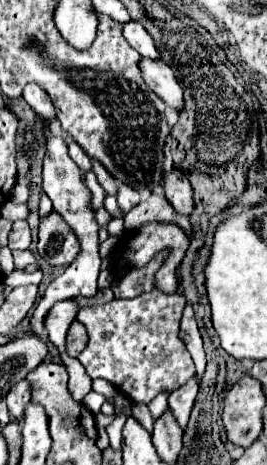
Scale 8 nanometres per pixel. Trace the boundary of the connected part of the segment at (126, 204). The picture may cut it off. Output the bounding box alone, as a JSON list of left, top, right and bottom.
[117,185,139,213]

